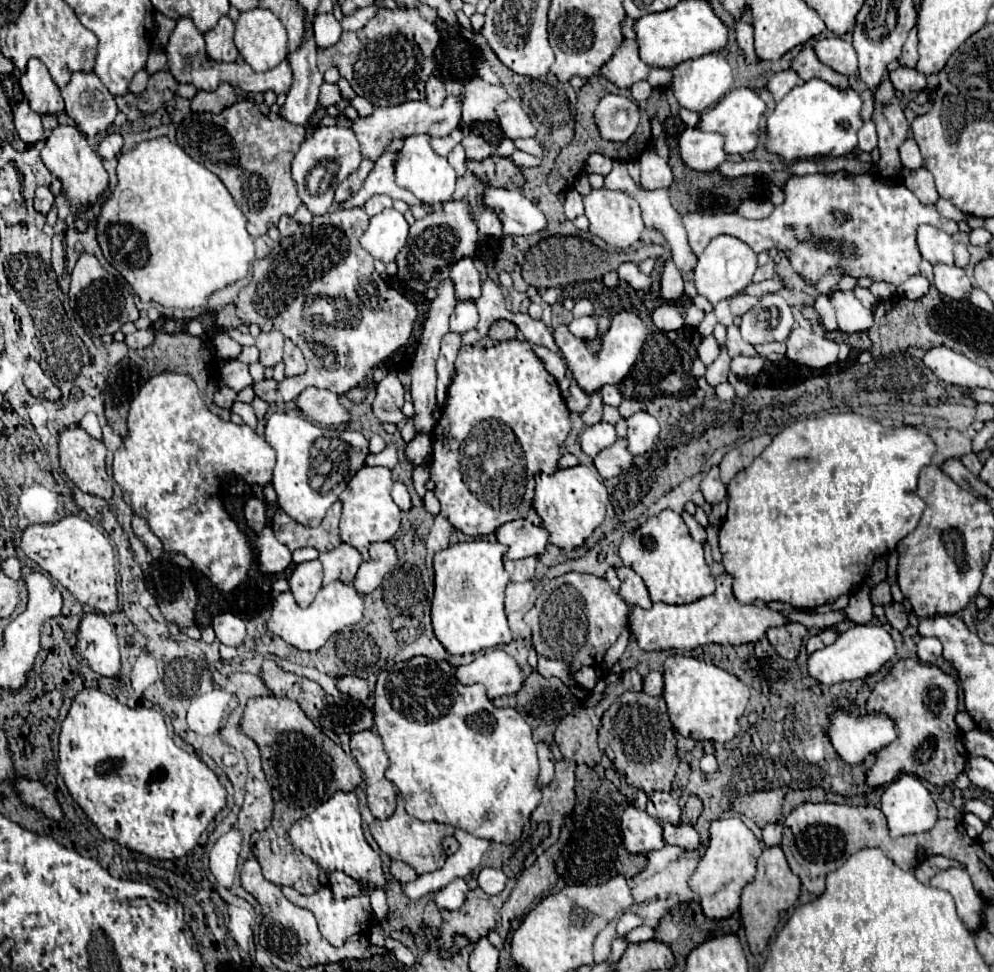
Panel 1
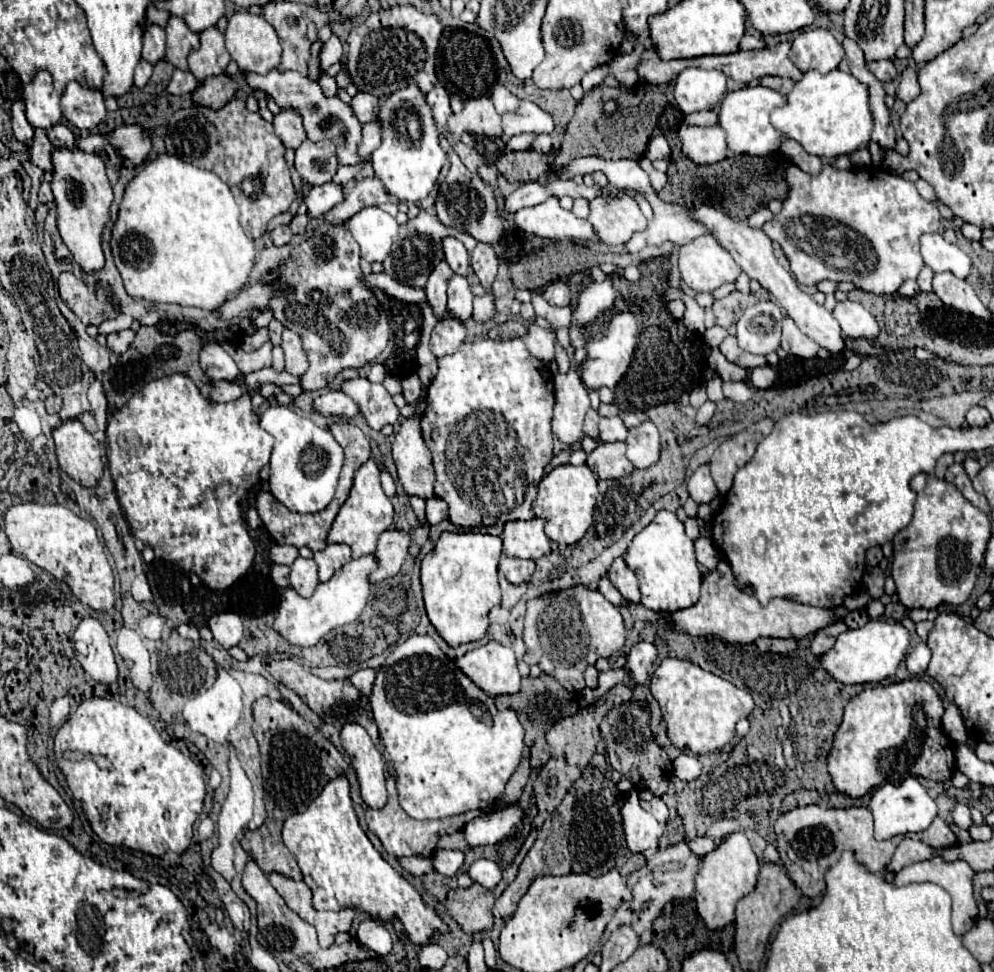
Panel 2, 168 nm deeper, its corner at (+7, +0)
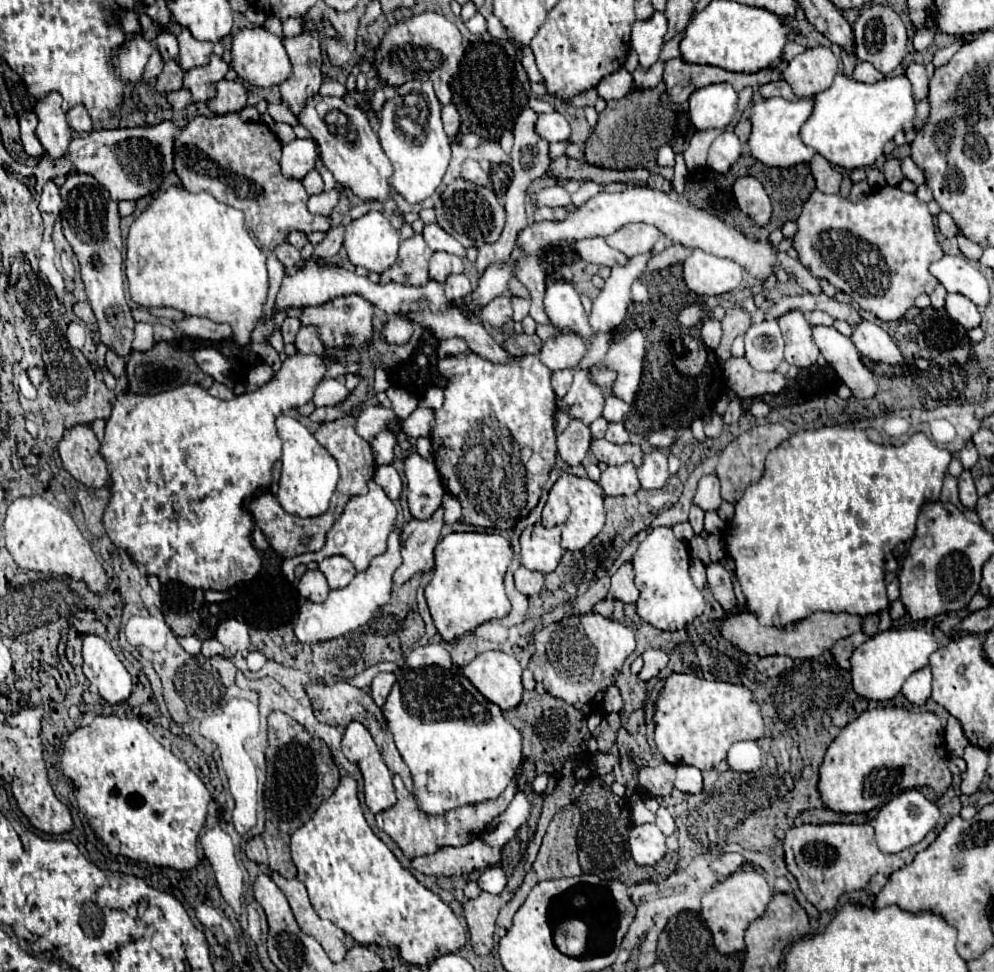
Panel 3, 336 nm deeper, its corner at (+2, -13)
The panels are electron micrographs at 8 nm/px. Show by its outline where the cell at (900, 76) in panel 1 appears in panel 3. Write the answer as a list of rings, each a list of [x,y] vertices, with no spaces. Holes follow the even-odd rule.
[[[859,62],[859,64],[855,66],[851,78],[857,80],[857,82],[879,82],[879,80],[883,80],[885,76],[883,76],[881,72],[877,72],[877,70],[873,68],[873,64],[869,64],[869,62]]]

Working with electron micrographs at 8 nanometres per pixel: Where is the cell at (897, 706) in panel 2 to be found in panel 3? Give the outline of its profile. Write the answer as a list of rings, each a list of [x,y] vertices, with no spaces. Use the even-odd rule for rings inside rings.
[[[895,706],[873,708],[849,722],[831,742],[819,766],[817,790],[823,804],[835,812],[869,812],[889,802],[901,790],[929,786],[939,796],[951,786],[941,722],[933,712]]]

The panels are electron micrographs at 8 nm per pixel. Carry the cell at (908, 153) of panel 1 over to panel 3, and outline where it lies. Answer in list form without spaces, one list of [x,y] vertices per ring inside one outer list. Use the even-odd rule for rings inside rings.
[[[905,158],[903,162],[901,162],[901,168],[903,168],[903,174],[905,174],[905,178],[909,178],[913,184],[923,184],[925,182],[925,176],[923,176],[923,172],[915,166],[915,162],[911,162],[911,158]]]

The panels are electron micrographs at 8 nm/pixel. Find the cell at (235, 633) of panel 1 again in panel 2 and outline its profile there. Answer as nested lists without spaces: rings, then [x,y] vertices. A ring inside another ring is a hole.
[[[218,613],[208,621],[208,627],[224,649],[238,645],[242,639],[242,619],[236,613]]]

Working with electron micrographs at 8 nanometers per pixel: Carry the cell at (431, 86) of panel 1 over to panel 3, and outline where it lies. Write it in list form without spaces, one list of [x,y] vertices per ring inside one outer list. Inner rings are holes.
[[[453,104],[443,106],[443,124],[445,124],[445,132],[449,138],[457,136],[459,132],[459,124],[461,124],[461,116],[457,112],[457,108]]]

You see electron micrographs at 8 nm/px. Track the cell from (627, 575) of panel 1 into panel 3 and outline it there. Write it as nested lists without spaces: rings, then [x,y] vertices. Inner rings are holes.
[[[625,562],[621,564],[621,568],[615,572],[615,576],[611,578],[611,590],[609,594],[621,602],[627,602],[627,604],[635,604],[637,598],[639,598],[639,590],[633,582],[635,578],[635,572],[633,572],[633,566],[631,562]]]

